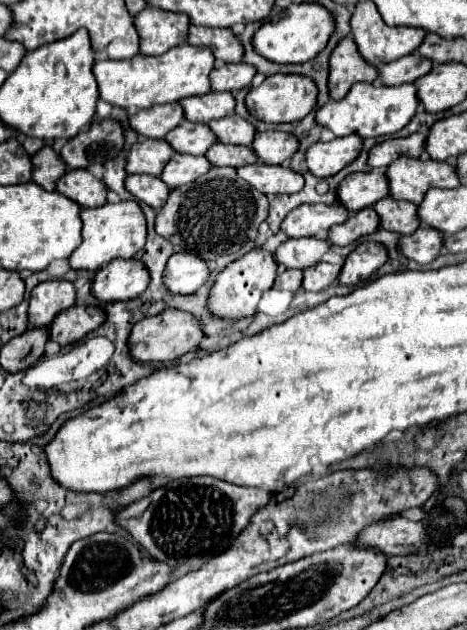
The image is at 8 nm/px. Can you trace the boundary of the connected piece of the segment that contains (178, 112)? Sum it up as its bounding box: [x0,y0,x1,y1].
[131,103,185,139]

